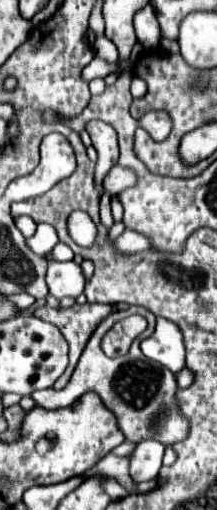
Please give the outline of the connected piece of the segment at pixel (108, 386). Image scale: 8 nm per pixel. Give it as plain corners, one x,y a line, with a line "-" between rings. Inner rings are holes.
130,306
128,310
112,312
94,330
92,338
88,340
88,344
86,344
86,348
84,348
84,352
78,360
78,366
76,366
70,382
66,384
66,388
62,388
62,390
54,390
54,388
36,390
32,394
32,398
42,408
66,408
68,404
74,404
84,392
94,390
96,394
100,394
104,404
116,414
120,430
124,432
126,440
142,442
142,440
150,440
150,438
160,438
160,442
164,446
174,446
174,444
182,442
184,438
188,438
190,422
186,420
186,416
178,408
176,376
168,368
164,368
162,364
148,360
140,350
140,342
144,338
152,336
154,322
156,322
156,316
148,308
142,308
142,306
-
130,314
144,316
148,320
148,328
134,340
134,344
132,344
132,348
126,356
108,358
100,348
100,340
112,328
114,322
118,322
118,320
130,316

